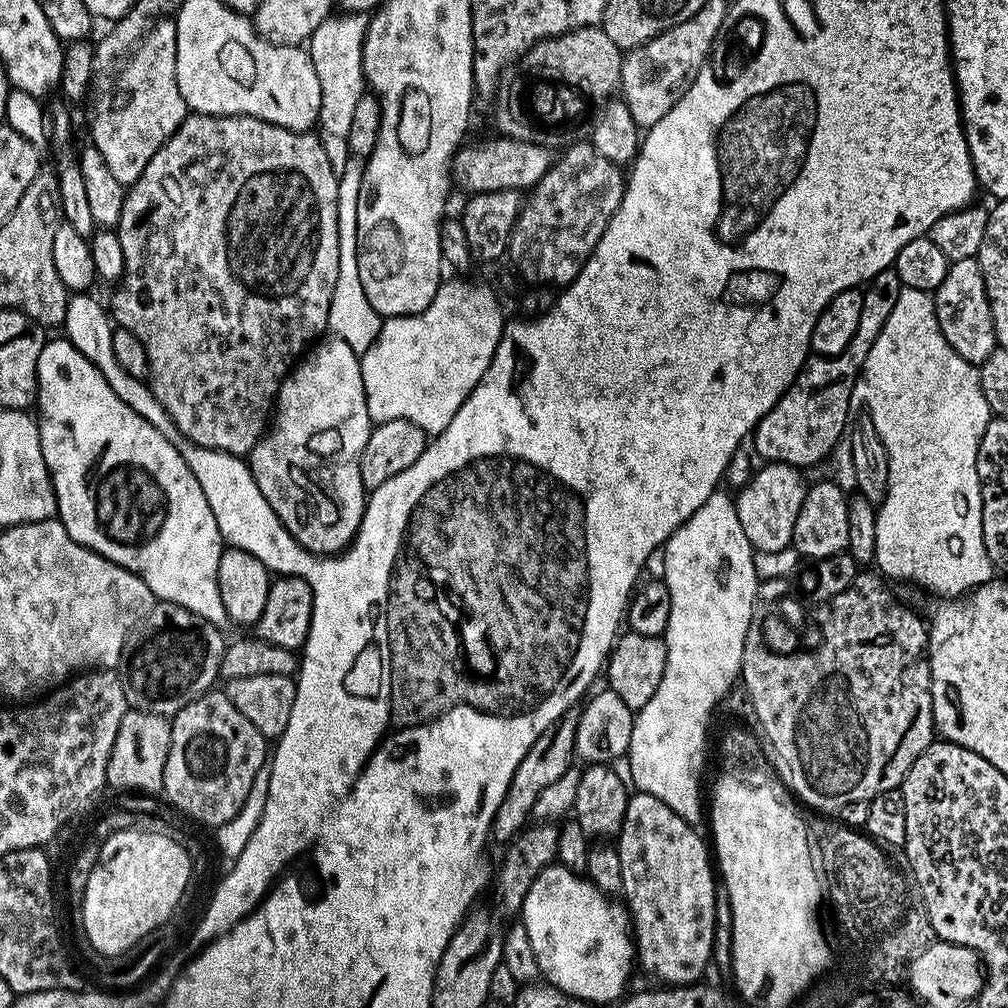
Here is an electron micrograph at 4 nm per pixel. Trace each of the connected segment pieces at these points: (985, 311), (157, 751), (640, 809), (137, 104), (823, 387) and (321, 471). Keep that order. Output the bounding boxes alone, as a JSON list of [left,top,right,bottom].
[[934,256,998,366],[106,710,172,793],[618,790,718,986],[90,19,190,186],[754,274,902,470],[250,335,374,554]]

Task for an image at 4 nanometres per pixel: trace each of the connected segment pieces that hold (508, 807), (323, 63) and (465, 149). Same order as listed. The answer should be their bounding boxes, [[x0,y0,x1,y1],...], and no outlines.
[[491,706,580,841],[310,12,369,138],[451,136,554,194]]

